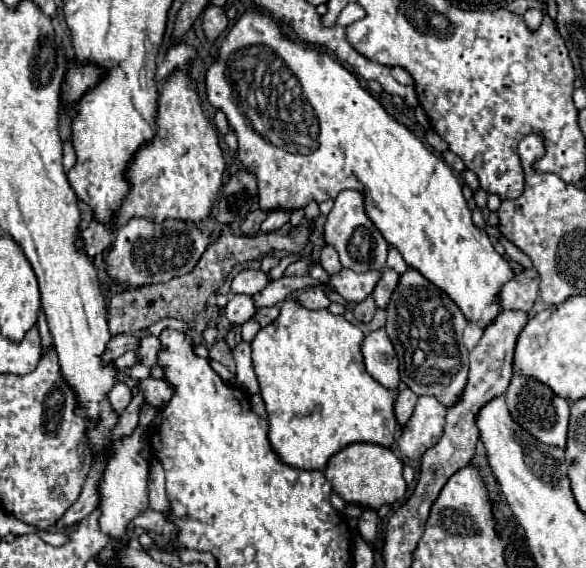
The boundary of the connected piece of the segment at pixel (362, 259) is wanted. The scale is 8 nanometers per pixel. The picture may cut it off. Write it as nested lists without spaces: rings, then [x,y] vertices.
[[[344,190],[338,194],[332,212],[326,218],[324,226],[324,242],[336,248],[340,254],[342,268],[348,268],[352,272],[368,272],[368,270],[382,270],[386,266],[386,254],[388,254],[388,242],[382,238],[378,228],[370,222],[370,218],[364,212],[362,194],[356,190]]]

